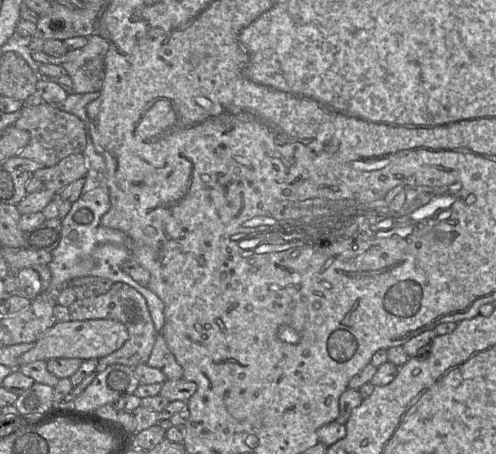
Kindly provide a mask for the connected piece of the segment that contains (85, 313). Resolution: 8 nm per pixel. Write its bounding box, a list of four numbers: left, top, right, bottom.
[69,282,158,372]

